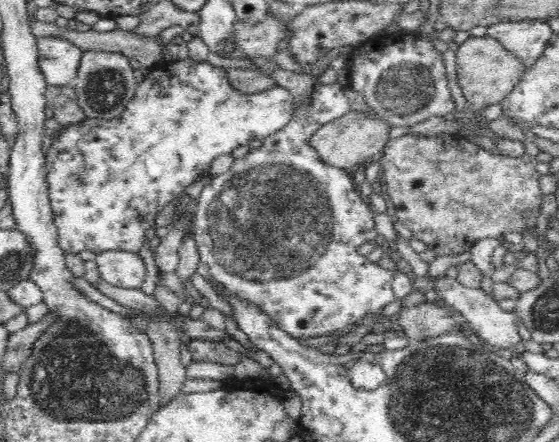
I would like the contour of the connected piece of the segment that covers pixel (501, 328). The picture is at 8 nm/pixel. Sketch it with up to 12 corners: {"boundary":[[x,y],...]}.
{"boundary":[[450,276],[433,290],[460,311],[467,329],[494,349],[522,341],[516,312],[506,312],[482,289]]}

